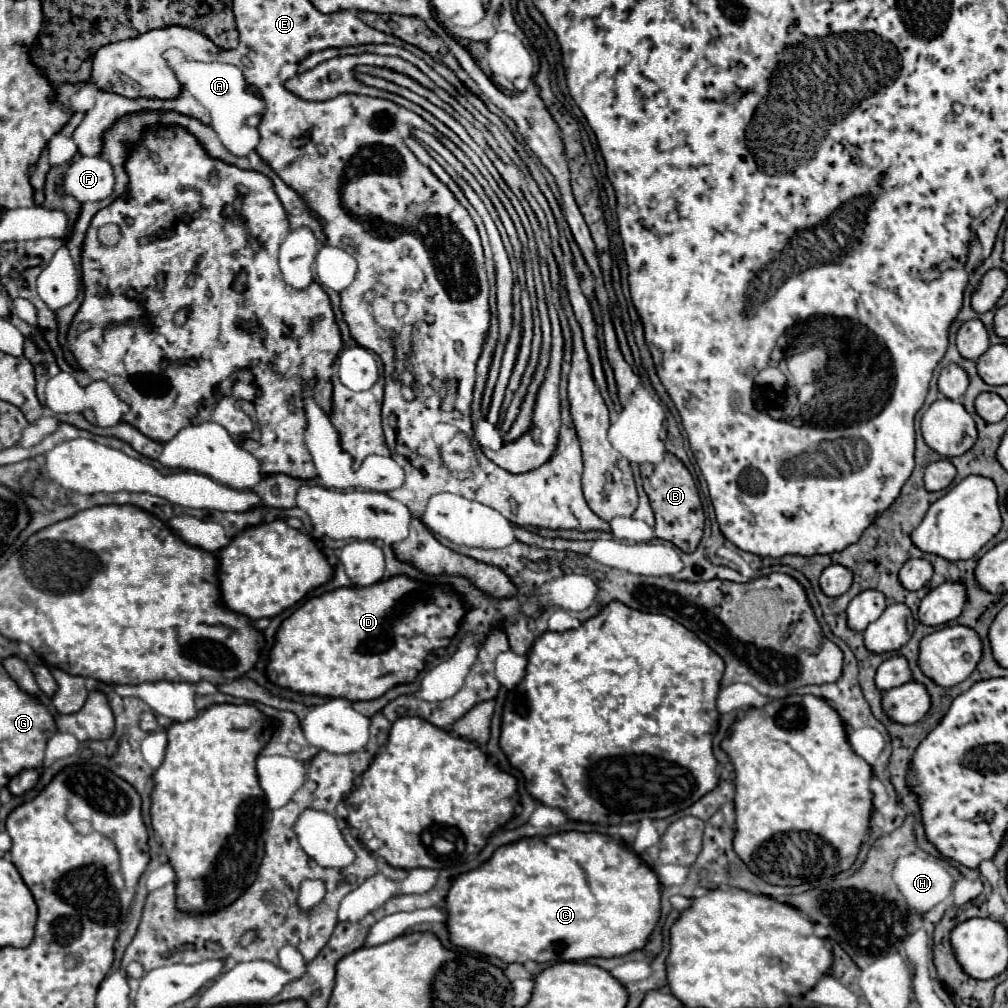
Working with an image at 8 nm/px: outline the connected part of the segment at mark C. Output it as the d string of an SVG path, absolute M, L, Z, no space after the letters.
M557 832L557 834L549 834L549 836L533 836L533 838L521 838L517 842L499 846L493 856L489 860L485 860L481 866L459 874L451 880L449 886L449 894L443 900L443 910L447 912L447 932L449 932L449 940L453 946L471 950L471 952L479 952L483 956L495 956L507 964L511 962L571 962L571 960L587 960L587 958L611 958L611 956L623 956L629 954L633 950L639 950L647 944L649 934L653 932L655 924L659 922L661 916L661 884L657 884L657 876L653 876L653 870L649 864L641 862L639 856L629 856L629 848L617 840L617 838L605 838L603 834L597 832Z

